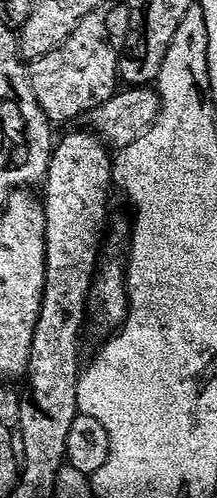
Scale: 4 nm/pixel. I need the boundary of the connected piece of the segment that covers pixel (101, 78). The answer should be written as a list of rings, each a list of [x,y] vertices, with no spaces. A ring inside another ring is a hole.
[[[83,20],[52,52],[33,59],[28,73],[34,99],[40,104],[51,123],[81,119],[92,108],[116,93],[119,51],[110,47],[106,39],[106,26],[95,20]]]

